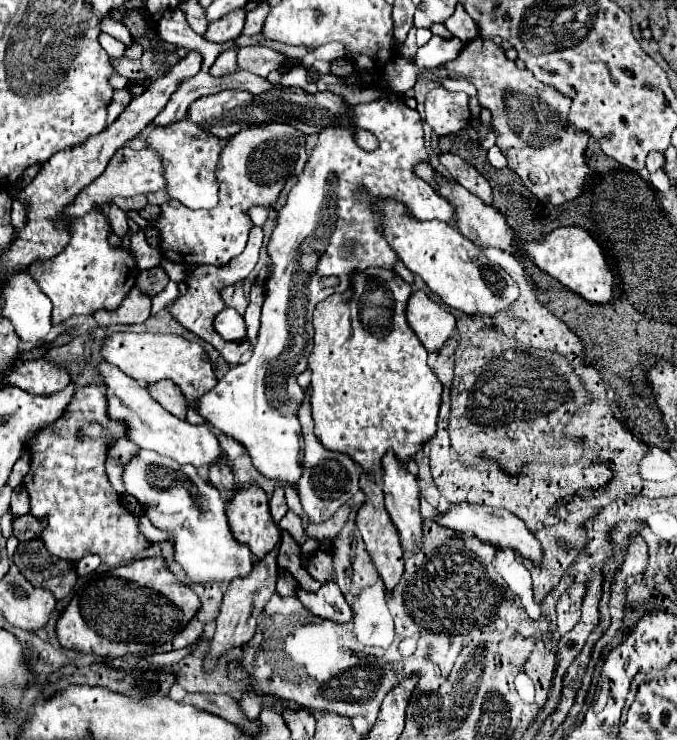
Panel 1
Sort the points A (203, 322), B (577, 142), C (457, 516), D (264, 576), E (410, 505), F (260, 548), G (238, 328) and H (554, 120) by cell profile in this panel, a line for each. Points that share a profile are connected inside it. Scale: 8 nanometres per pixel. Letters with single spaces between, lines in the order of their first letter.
A
B H
C
D
E
F
G

